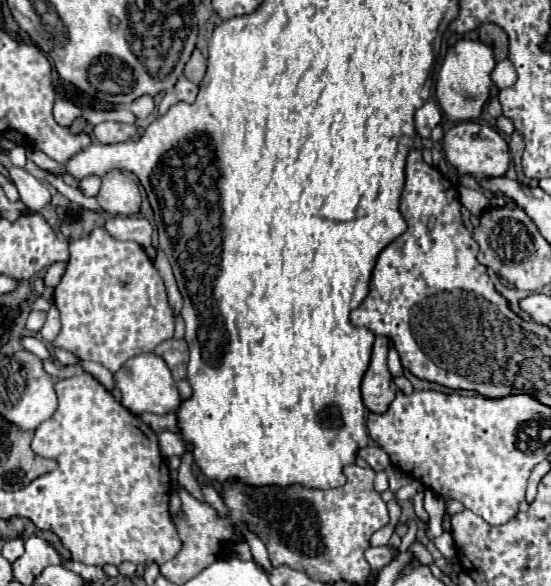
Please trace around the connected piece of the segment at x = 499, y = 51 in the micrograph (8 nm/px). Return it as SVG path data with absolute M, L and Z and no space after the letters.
M482 23L478 27L478 33L480 33L480 39L484 43L490 43L494 45L494 53L496 53L496 61L502 61L508 57L508 35L502 27L494 25L494 23Z

